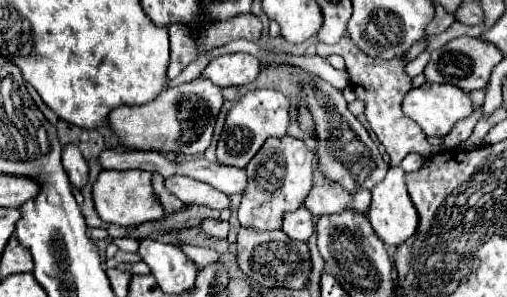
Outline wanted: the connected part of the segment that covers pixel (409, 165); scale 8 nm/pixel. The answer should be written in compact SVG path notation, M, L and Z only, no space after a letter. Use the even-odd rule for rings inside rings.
M407 154L400 166L406 173L419 170L423 166L423 156L419 156L419 154Z

